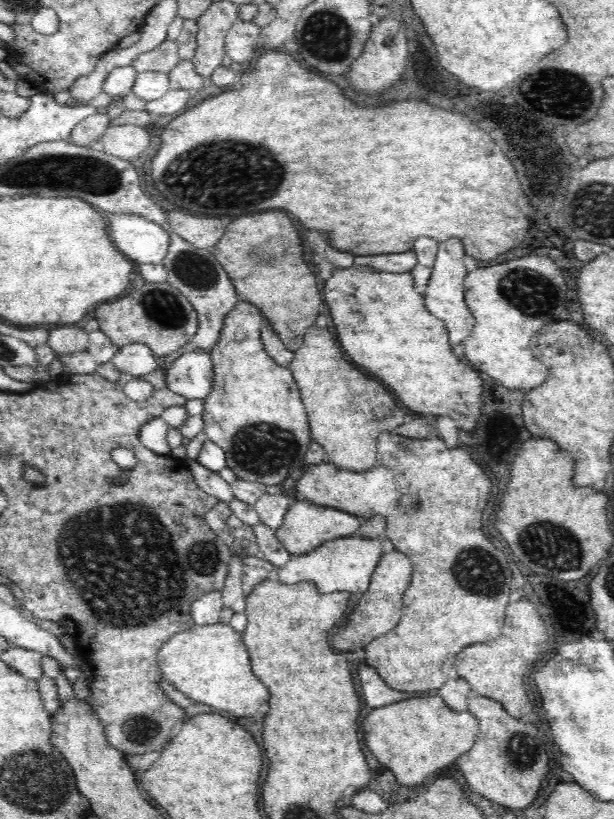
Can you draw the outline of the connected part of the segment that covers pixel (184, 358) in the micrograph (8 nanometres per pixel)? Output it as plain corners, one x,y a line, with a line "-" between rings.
192,349
181,352
165,369
168,388
186,399
203,399
212,388
210,351

